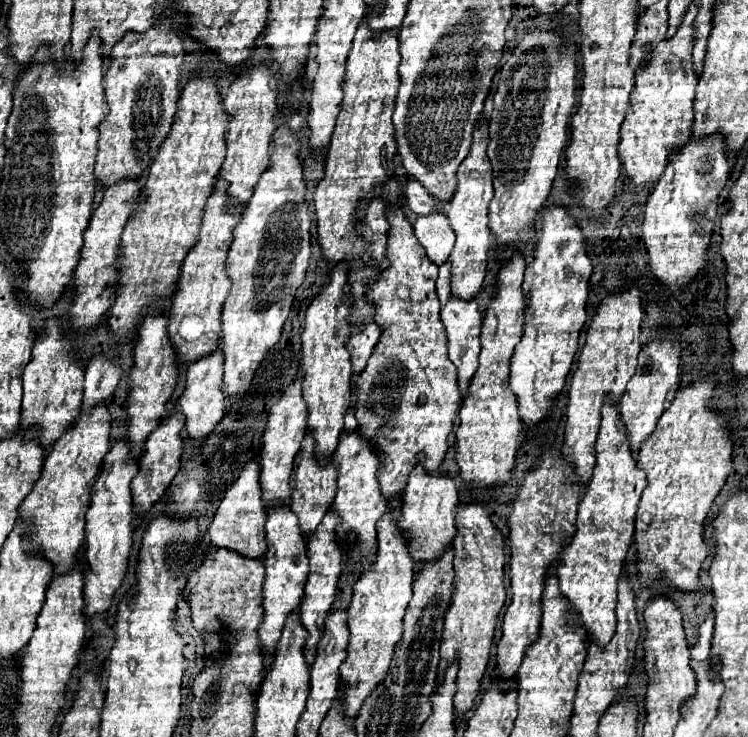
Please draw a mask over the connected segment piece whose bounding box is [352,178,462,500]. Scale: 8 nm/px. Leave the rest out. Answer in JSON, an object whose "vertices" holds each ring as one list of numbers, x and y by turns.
{"vertices":[[398,178,384,184,384,200,388,202,386,216,390,222,388,260,392,266,386,268,374,284,368,284,366,294,376,306,376,322,382,324,384,332,364,372,352,378,358,390,358,432,366,436,366,442,380,460,378,482,386,500,394,500,404,492,420,452,426,456,422,464,426,464,430,472,438,472,462,400,456,368,448,360,446,332,440,322,440,300,436,296,438,266,428,260,414,236,414,228,400,208,400,190,402,184]]}

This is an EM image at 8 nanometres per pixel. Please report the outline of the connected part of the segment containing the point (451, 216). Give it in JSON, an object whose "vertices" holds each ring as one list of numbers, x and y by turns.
{"vertices":[[480,122,478,128,474,130,474,142,470,146,470,154,458,168,458,190,446,212,452,230,456,232,456,244,450,254,450,264,452,264,450,286,452,294,456,294,460,300,462,298,470,300,480,292,486,276,488,250,492,242,492,232,488,228,488,204,492,200,492,168,486,156,486,148,488,148,488,126]]}

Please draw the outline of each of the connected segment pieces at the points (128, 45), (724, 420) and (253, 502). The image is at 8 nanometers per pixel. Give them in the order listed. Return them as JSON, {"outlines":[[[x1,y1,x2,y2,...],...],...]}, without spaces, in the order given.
{"outlines":[[[164,20,144,34,126,34,112,48,110,60,104,60,108,66,104,80,110,114,100,126,98,162,94,170,96,182,102,188,110,188,128,178,140,178,150,170,158,154,158,144,168,136,170,124,174,122,182,58,182,36,172,32,170,20]],[[702,380,702,382,696,382,688,388,680,388,676,394,674,394,674,400,670,402,670,408,662,414,662,418,658,420,658,428,656,432,642,444,640,448,640,454,636,458,638,462,638,468,646,472,646,480,648,480,648,486,644,488,642,492,642,498,640,498,640,506,638,506,638,514,636,514,636,556,638,556,638,578,642,580,642,588,650,588,654,582,662,582,664,586,670,586,670,588,676,588,680,592,696,592,702,588,702,584,698,582,698,574,700,574,700,568,702,568,702,562,708,558,710,554,710,548,708,544,704,542,704,522,708,518,708,512,716,500,716,496,720,494,728,474,730,474,730,468,732,468,732,442,730,442,730,434,726,430,726,424,728,424,728,416,722,416,722,414,714,414,708,410,708,400,714,392,714,380]],[[250,460,244,466,240,478,226,492,210,528,208,528,208,540,212,546,226,548,226,550,238,552,240,556,252,556,252,558,262,558,266,554,266,538,264,538,266,508,262,502,258,478,260,478,260,464,258,464,258,460]]]}

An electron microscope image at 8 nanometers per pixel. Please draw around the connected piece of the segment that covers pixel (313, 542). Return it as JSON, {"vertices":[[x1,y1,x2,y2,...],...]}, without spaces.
{"vertices":[[332,510,326,512,322,524,308,538,308,544,306,544,308,546,308,560,310,560,310,574,308,574,308,582,304,588,304,598,300,602,300,622,308,632,308,636,304,640,304,658,306,658,308,666,314,664,318,642,324,634,324,622,326,622,326,616,328,616,332,604,334,604,336,584,338,584,338,578,342,572,342,554,336,544,336,524,338,524,338,516]]}

